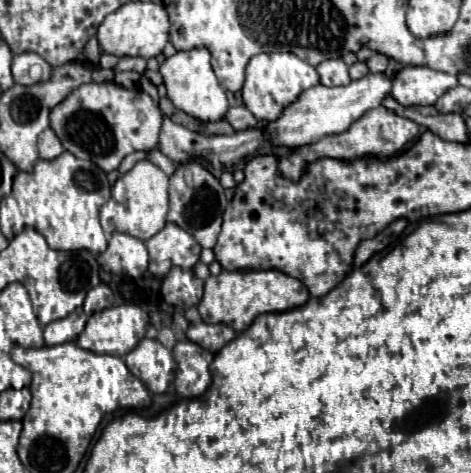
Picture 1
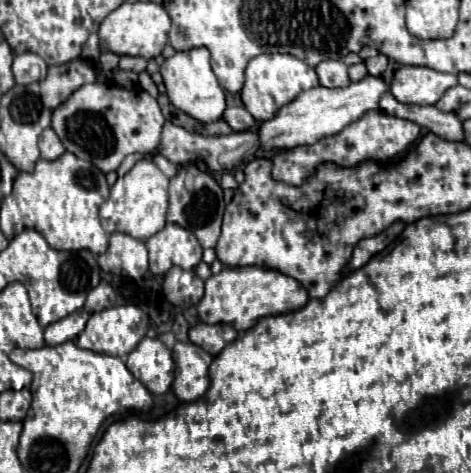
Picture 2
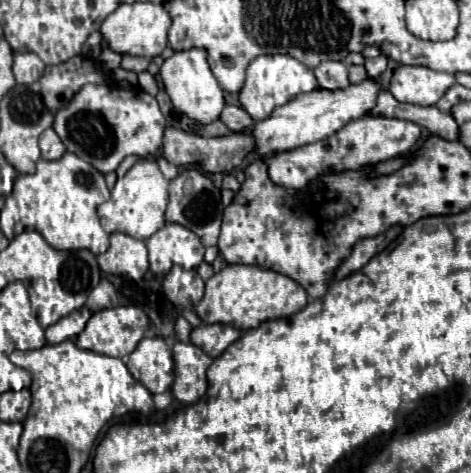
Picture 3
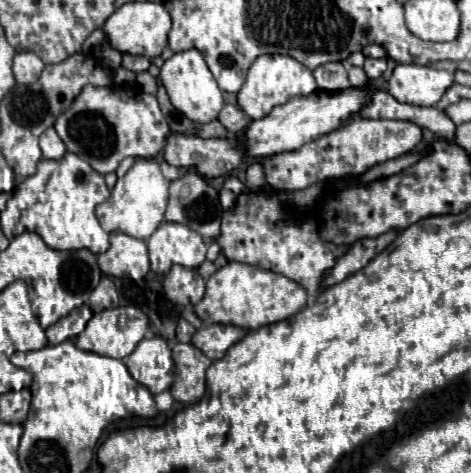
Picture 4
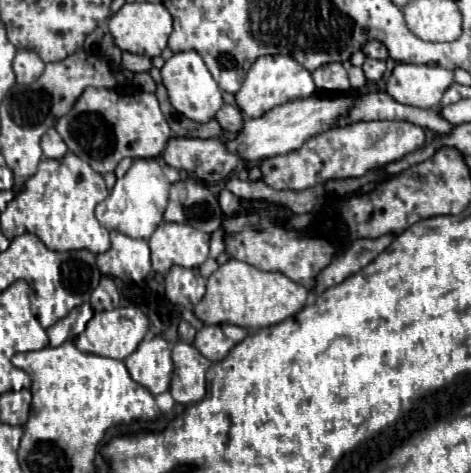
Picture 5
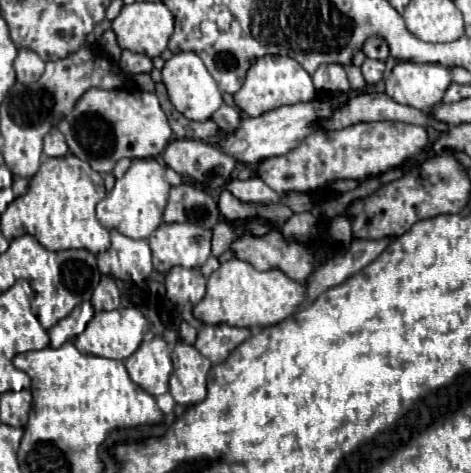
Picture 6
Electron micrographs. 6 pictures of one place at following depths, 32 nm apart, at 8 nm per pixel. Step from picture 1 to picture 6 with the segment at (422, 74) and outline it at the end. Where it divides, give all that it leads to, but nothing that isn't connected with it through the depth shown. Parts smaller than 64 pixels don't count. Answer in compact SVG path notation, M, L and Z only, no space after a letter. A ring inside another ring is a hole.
M398 62L386 78L386 94L398 104L432 110L452 84L452 72L440 64Z

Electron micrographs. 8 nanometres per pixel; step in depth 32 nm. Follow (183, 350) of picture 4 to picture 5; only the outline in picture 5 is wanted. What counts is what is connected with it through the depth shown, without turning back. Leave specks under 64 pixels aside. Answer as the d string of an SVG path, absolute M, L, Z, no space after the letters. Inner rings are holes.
M178 342L172 348L172 360L172 398L180 404L200 402L206 394L206 370L212 362L204 358L192 344L184 342Z

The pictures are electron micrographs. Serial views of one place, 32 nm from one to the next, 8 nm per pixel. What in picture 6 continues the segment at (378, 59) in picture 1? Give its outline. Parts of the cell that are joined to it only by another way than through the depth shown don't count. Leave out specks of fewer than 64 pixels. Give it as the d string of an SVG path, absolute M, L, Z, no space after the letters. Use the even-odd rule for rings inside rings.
M366 58L366 62L362 64L362 74L364 74L364 80L368 84L376 84L382 74L384 74L384 62L382 60L372 60L372 58Z

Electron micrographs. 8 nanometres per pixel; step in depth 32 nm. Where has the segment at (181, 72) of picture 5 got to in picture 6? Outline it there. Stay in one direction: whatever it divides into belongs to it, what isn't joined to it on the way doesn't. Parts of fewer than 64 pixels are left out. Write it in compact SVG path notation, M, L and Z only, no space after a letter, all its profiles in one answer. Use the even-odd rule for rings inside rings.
M178 52L170 60L166 60L162 68L162 82L168 90L174 108L190 120L206 122L222 106L222 94L218 90L218 84L214 82L214 78L210 76L210 72L206 70L204 62L196 52Z

